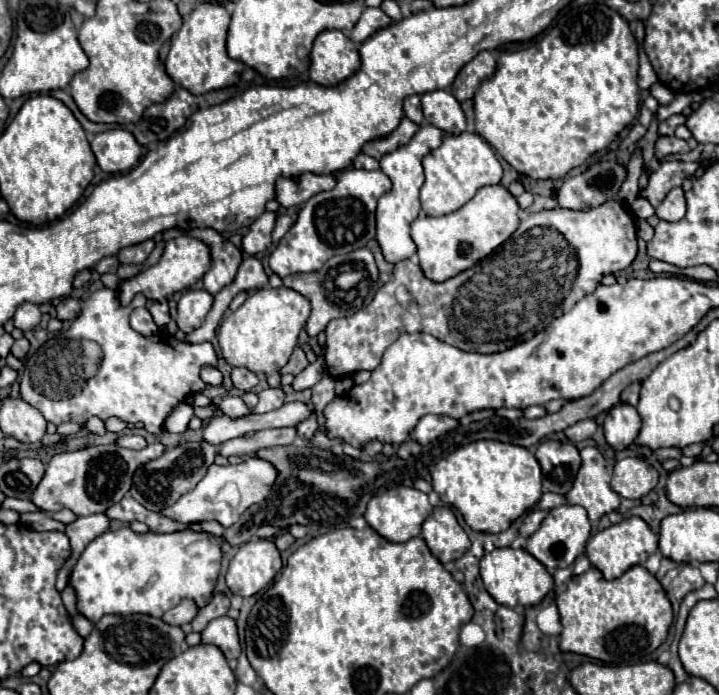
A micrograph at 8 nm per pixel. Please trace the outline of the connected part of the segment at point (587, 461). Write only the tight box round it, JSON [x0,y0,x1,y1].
[566,447,620,523]

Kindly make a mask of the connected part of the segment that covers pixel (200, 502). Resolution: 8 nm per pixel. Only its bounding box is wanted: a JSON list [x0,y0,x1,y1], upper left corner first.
[162,457,276,527]

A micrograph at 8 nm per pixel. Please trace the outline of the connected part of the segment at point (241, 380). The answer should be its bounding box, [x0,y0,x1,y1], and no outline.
[232,369,258,391]

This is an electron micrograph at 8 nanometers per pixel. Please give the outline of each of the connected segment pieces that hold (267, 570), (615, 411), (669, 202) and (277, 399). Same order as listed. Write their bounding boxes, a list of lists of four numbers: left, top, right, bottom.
[[226,539,282,597],[604,403,642,451],[656,187,686,221],[254,387,284,413]]

